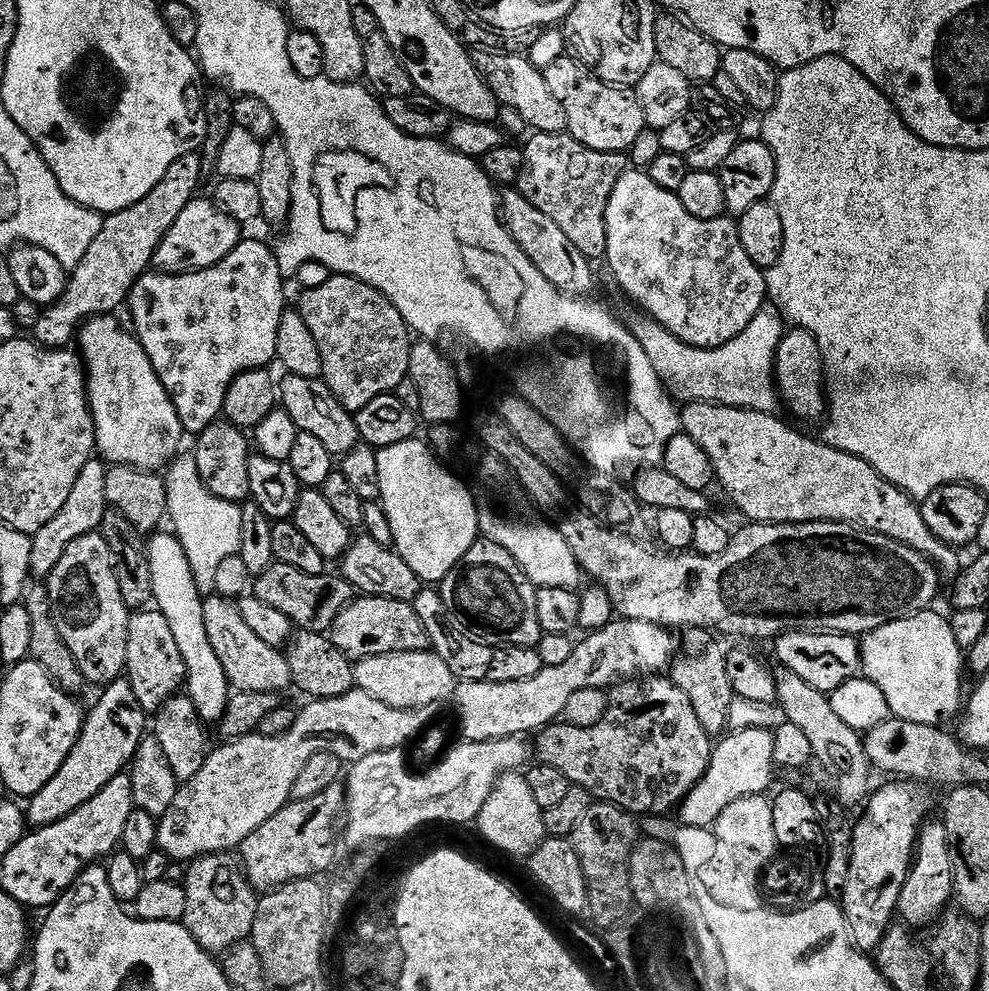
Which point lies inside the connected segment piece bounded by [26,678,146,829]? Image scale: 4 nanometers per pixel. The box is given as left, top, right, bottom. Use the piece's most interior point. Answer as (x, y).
(113, 729)

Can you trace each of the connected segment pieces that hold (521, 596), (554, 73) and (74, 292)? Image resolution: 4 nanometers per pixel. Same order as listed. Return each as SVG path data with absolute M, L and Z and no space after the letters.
M478 538L474 542L474 546L470 546L470 550L466 550L464 557L458 562L458 566L454 566L454 570L450 570L450 574L446 574L446 578L441 580L438 585L438 591L442 602L446 606L446 610L451 614L452 619L457 620L465 630L471 632L473 636L493 645L503 646L509 644L510 646L526 646L527 648L534 648L540 643L541 636L544 635L542 626L538 626L538 602L536 601L535 584L528 581L528 575L520 569L518 562L506 550L502 550L502 546L498 546L494 541L487 538Z
M568 54L550 62L550 66L543 69L543 74L546 86L550 86L554 98L562 102L562 110L566 110L569 136L582 142L582 146L590 146L590 150L627 154L634 146L638 134L642 134L646 127L640 97L635 91L602 82L595 71L585 68Z
M199 151L188 152L178 162L166 170L162 182L142 198L142 202L134 202L126 210L118 210L104 216L102 230L98 230L98 238L94 238L90 250L86 250L86 255L82 257L82 262L78 262L76 268L71 269L67 277L67 284L64 292L53 304L47 305L44 312L38 317L38 323L30 330L31 339L35 340L44 348L68 348L69 345L77 339L82 326L89 323L91 316L103 318L109 314L115 313L115 308L123 309L125 307L130 290L138 282L138 278L152 268L152 259L170 226L174 226L178 214L186 210L186 206L194 199L197 199L200 188L200 175L204 172L204 164L200 161L201 153Z

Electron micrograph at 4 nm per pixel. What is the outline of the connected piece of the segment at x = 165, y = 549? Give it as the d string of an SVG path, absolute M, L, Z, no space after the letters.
M157 531L147 541L146 551L150 582L154 582L152 599L155 611L166 618L166 623L174 634L174 642L182 653L182 662L186 662L186 695L194 702L201 721L208 726L215 725L224 717L230 685L226 670L222 670L222 662L218 662L218 654L214 654L214 646L210 646L210 634L206 634L205 597L200 595L192 567L186 558L186 550L182 550L182 542L171 531Z

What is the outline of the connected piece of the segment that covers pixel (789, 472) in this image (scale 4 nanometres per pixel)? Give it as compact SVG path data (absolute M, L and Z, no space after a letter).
M694 401L685 403L680 413L683 435L694 438L710 458L716 470L716 480L724 487L724 492L736 503L736 508L753 524L805 524L829 520L835 524L853 524L867 532L877 532L886 538L894 538L914 550L918 550L931 560L945 577L955 577L962 567L961 553L949 544L944 544L926 526L922 518L920 504L907 496L898 486L894 486L874 466L854 454L846 454L831 448L823 439L811 440L796 428L783 424L779 415L771 412L753 412L749 408L734 408L730 405Z

